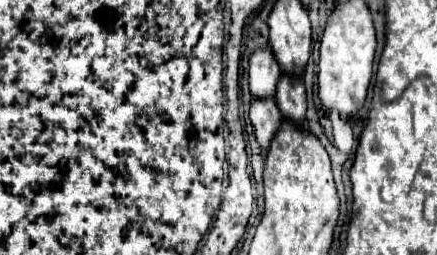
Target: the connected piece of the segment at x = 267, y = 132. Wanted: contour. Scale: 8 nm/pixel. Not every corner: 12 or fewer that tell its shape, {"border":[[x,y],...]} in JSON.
{"border":[[252,98],[248,116],[266,154],[282,114],[274,98]]}

